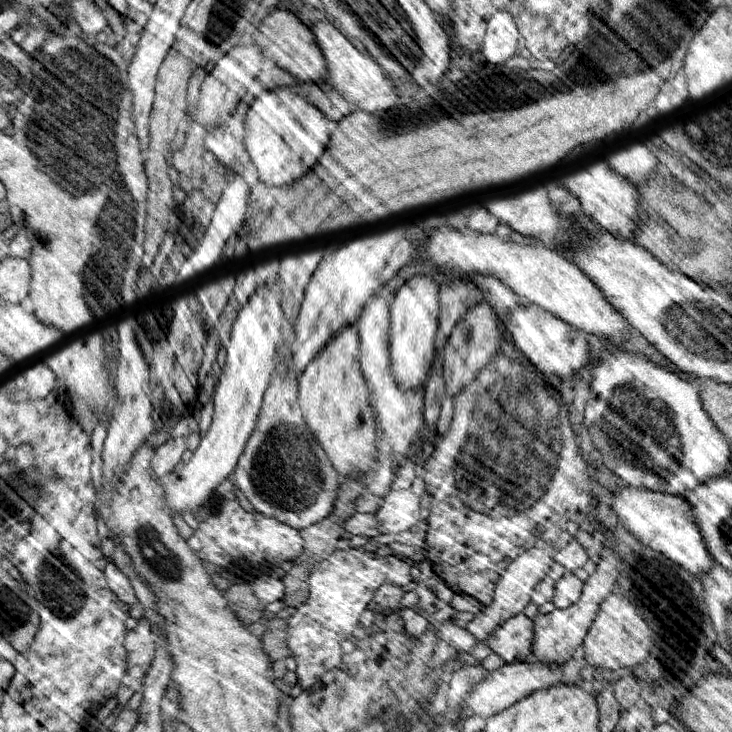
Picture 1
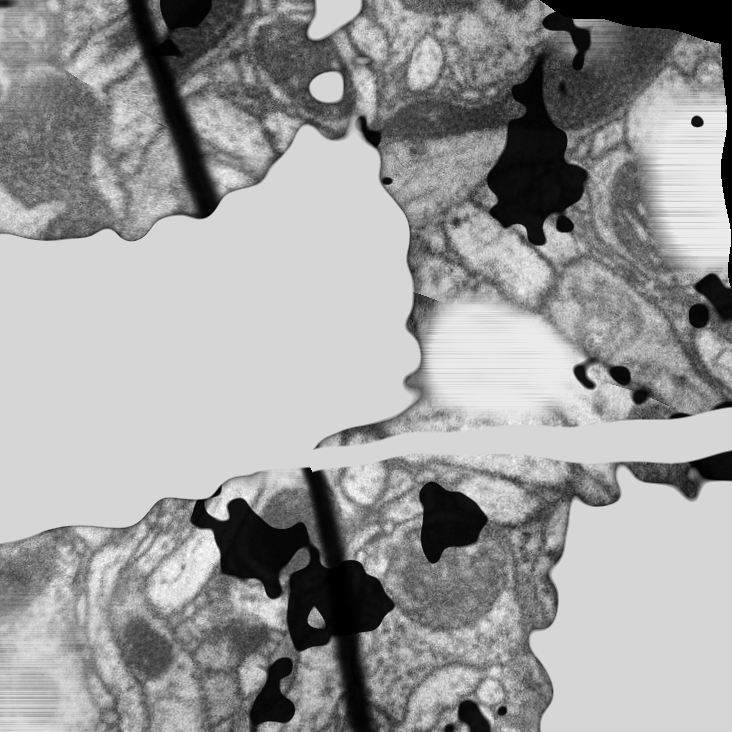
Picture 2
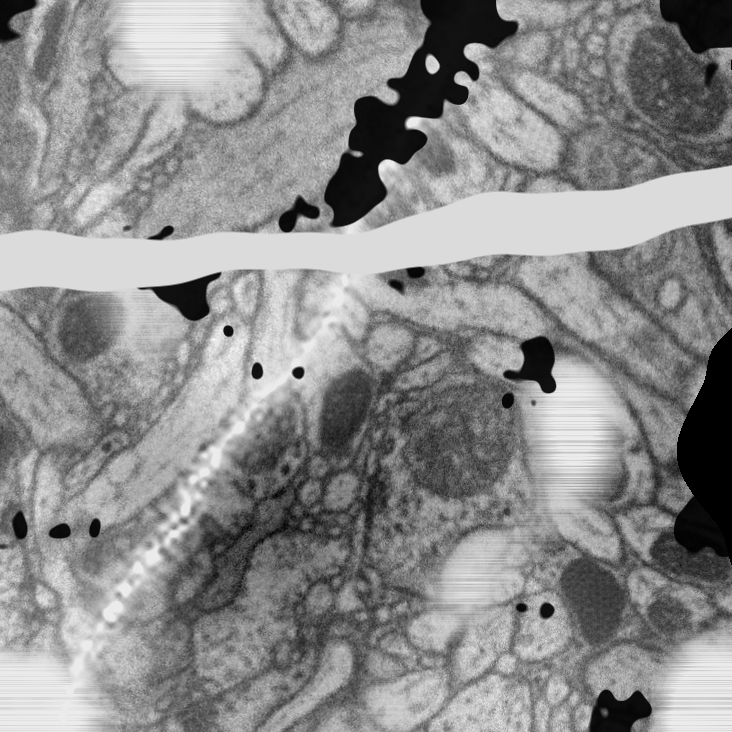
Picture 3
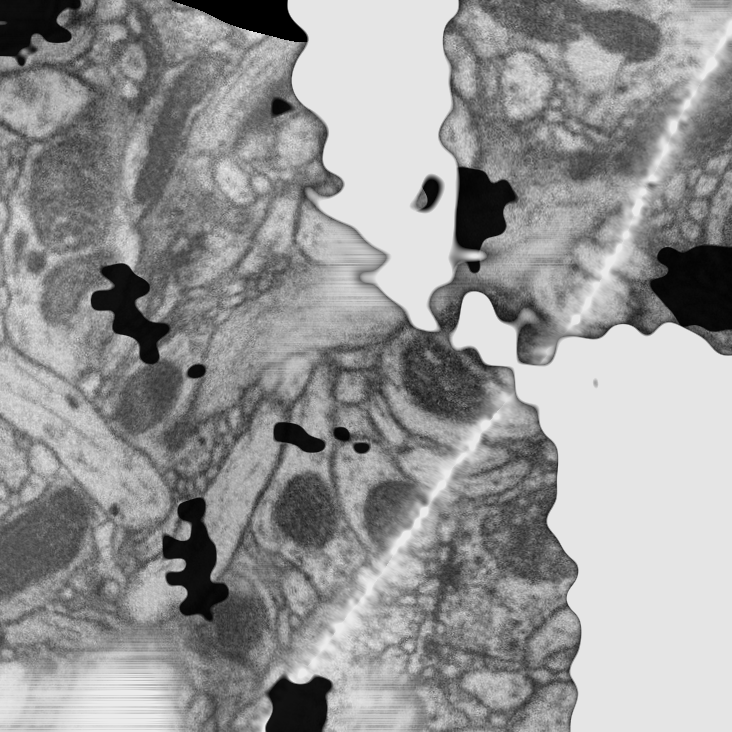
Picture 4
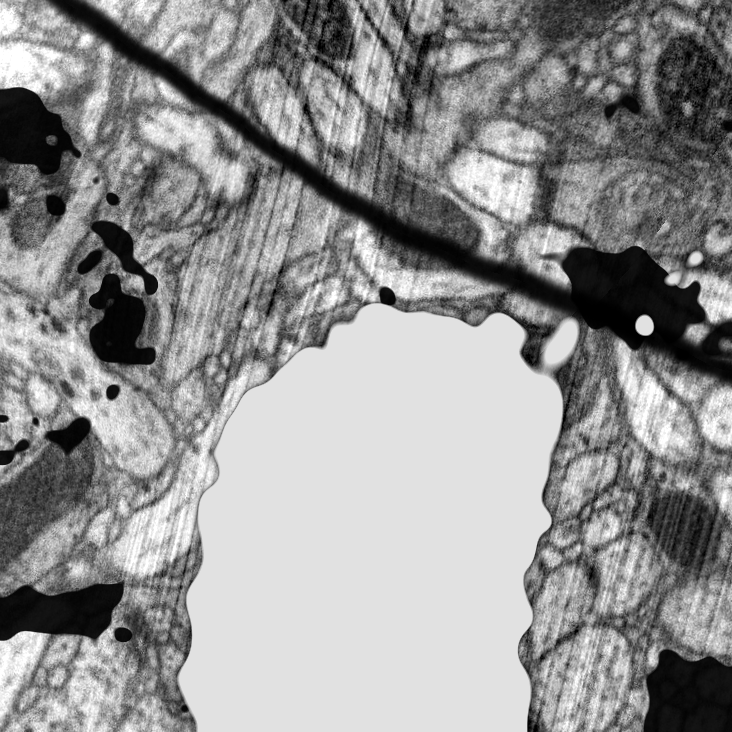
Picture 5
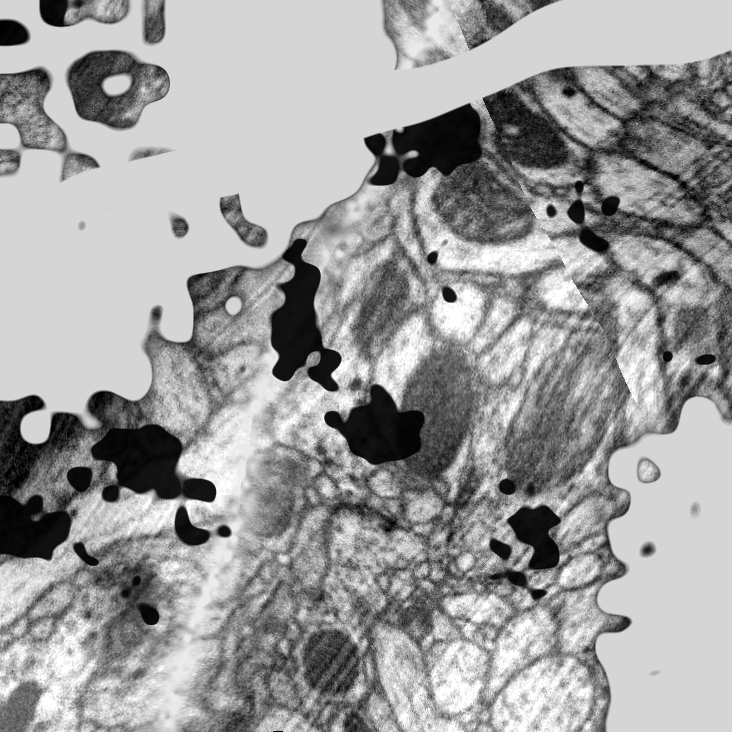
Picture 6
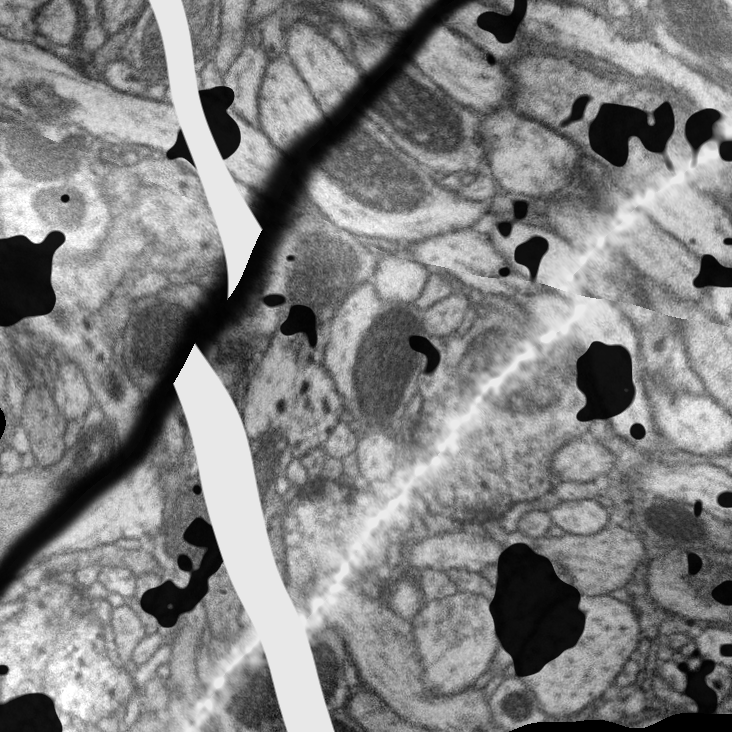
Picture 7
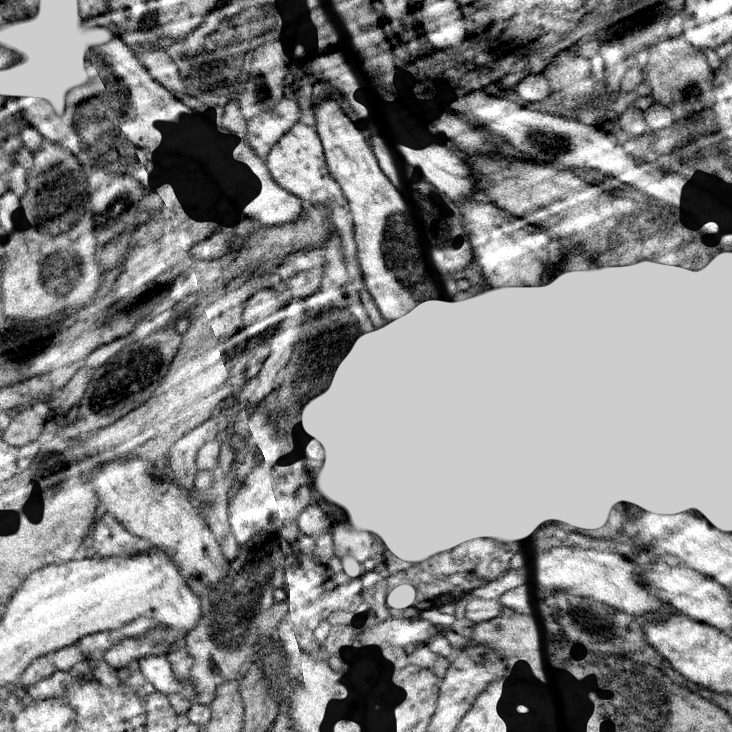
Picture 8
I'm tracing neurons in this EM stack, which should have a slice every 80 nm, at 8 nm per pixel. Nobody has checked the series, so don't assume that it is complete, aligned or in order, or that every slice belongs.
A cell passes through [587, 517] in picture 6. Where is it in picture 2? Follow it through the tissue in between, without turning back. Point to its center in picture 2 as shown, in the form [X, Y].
[444, 689]

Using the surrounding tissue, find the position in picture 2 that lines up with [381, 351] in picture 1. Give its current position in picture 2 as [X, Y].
[343, 477]

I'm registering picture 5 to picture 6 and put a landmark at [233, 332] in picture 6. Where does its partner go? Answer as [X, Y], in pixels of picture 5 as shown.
[178, 369]

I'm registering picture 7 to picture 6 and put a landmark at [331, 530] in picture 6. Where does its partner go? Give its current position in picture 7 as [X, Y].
[296, 525]

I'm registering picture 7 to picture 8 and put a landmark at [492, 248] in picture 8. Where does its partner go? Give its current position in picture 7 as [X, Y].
[490, 145]

